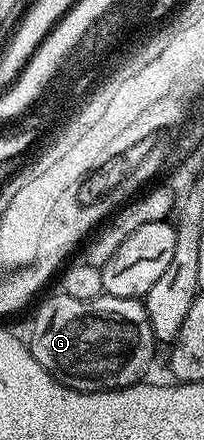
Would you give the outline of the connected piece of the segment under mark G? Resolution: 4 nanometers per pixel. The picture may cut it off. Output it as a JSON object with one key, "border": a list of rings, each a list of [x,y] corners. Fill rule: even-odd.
{"border":[[[54,293],[50,299],[42,301],[33,319],[33,332],[27,338],[27,346],[35,361],[39,361],[39,365],[43,365],[43,369],[50,371],[60,383],[77,391],[113,391],[116,387],[130,387],[144,376],[141,374],[153,359],[155,340],[141,299],[103,293],[91,301],[75,301],[75,297]]]}

